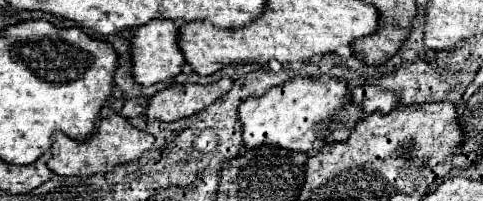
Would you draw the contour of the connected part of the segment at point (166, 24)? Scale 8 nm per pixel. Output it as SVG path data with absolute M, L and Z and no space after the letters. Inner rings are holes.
M155 19L155 21L149 21L147 25L133 29L133 39L131 39L133 77L139 85L155 85L161 81L169 81L181 73L185 57L177 41L179 41L179 27L175 21Z

